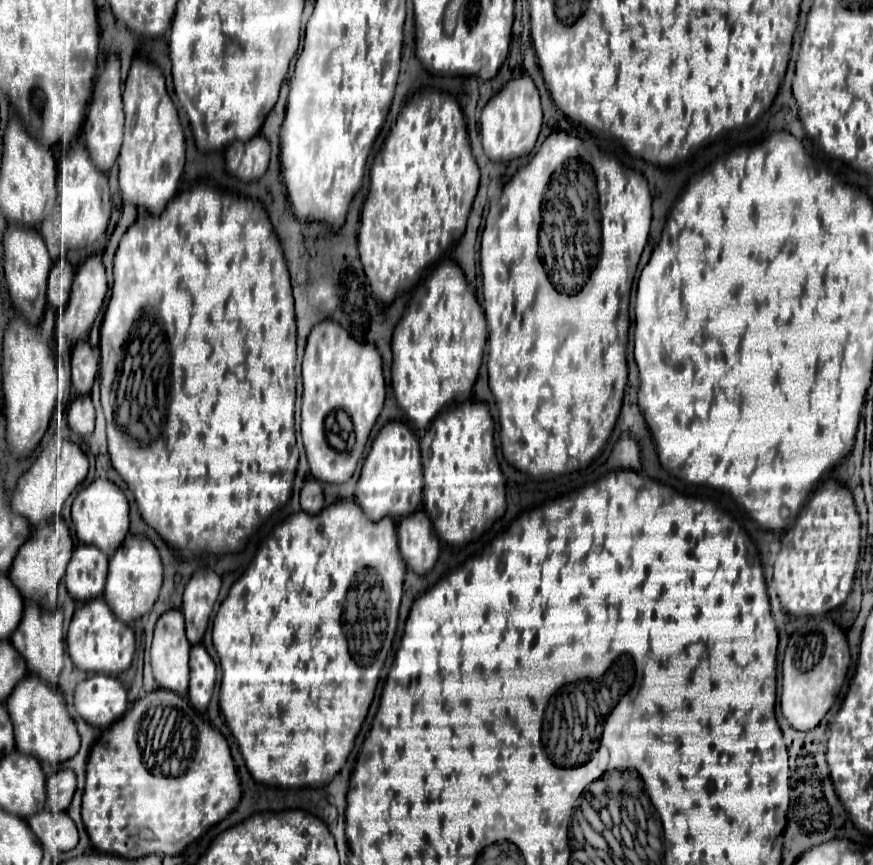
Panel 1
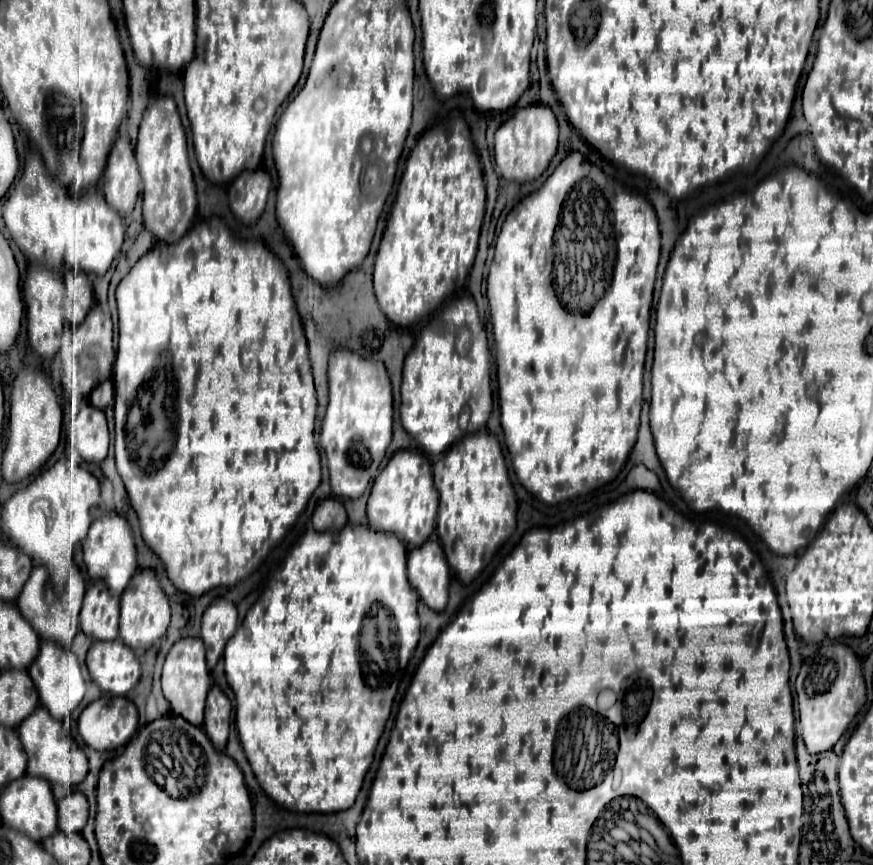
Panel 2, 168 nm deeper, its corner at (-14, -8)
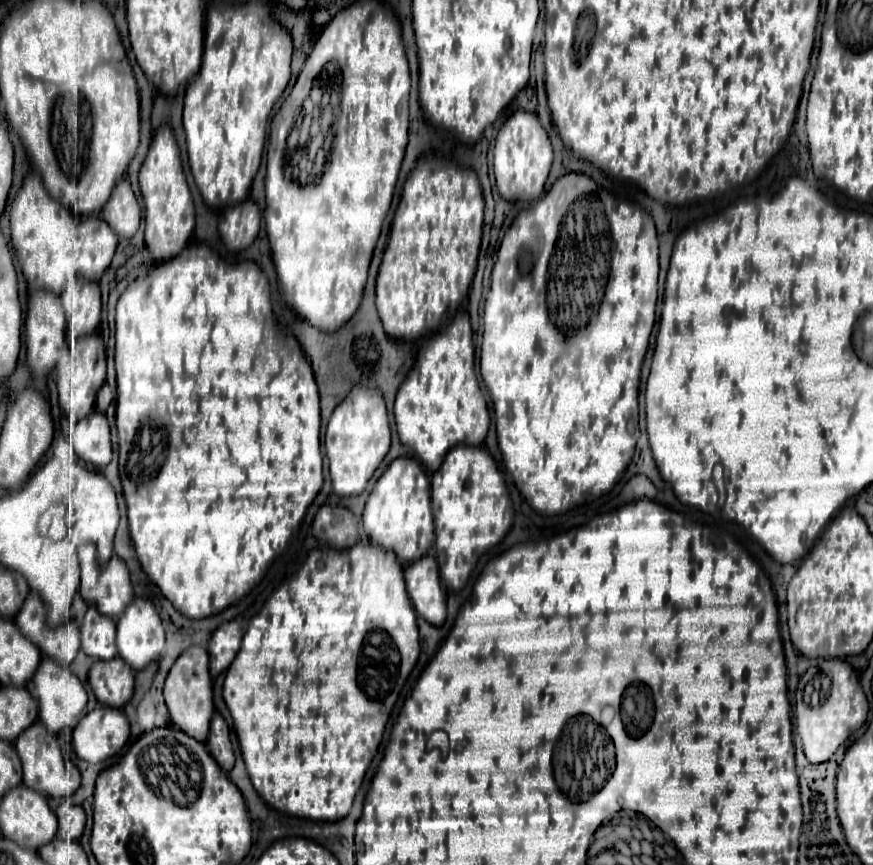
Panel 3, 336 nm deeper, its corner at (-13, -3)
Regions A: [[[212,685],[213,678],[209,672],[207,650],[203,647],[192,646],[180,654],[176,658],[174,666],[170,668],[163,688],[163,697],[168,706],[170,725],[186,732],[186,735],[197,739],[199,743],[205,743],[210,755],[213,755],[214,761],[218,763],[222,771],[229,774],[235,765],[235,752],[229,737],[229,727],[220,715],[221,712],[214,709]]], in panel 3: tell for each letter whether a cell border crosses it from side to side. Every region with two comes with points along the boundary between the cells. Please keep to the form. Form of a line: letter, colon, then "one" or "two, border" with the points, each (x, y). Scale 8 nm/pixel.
A: two, border (216, 711), (210, 719), (205, 742)

